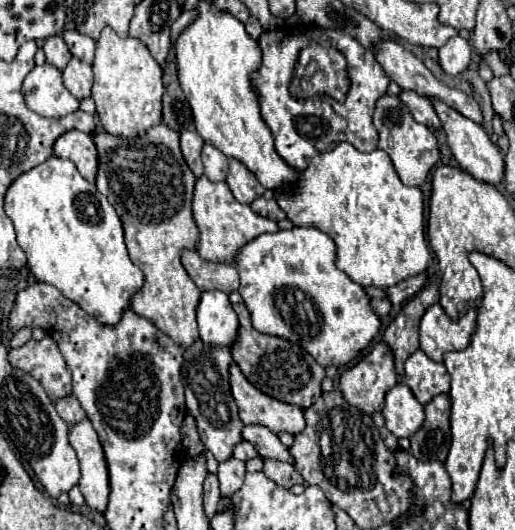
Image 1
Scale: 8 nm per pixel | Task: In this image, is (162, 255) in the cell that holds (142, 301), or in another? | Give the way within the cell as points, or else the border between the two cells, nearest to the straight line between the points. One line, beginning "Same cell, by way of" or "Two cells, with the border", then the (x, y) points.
Same cell, by way of (152, 279)

